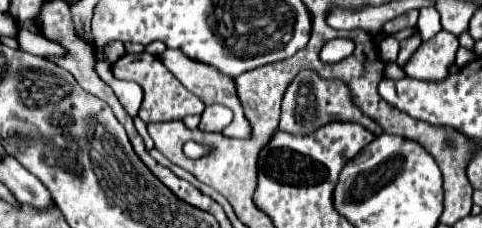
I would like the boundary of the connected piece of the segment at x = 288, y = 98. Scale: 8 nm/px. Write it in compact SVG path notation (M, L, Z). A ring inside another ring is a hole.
M302 70L294 82L288 86L286 94L284 94L284 114L282 114L282 132L290 132L290 134L312 134L318 126L326 126L332 120L340 120L340 122L356 122L360 126L364 126L366 130L370 130L374 136L382 134L382 128L370 120L368 116L364 116L350 100L350 94L346 90L346 84L340 80L322 80L318 76L310 76L306 70Z

